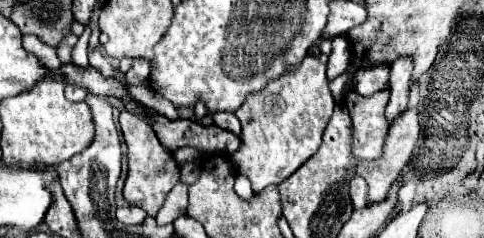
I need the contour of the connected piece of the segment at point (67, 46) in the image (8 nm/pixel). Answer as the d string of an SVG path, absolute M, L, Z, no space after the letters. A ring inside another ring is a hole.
M69 34L69 38L65 38L65 42L59 44L59 48L57 48L57 56L59 56L61 62L71 64L71 50L73 50L73 46L77 44L77 40L79 40L79 38L77 38L75 34Z

